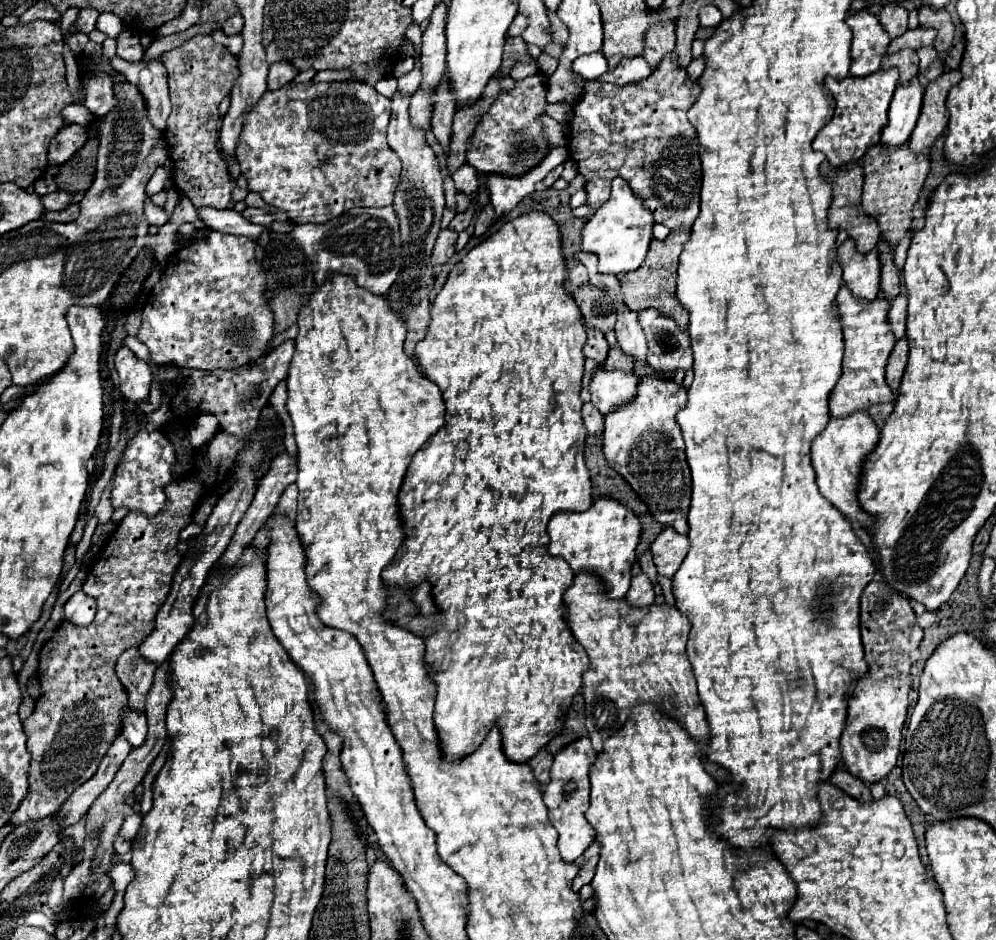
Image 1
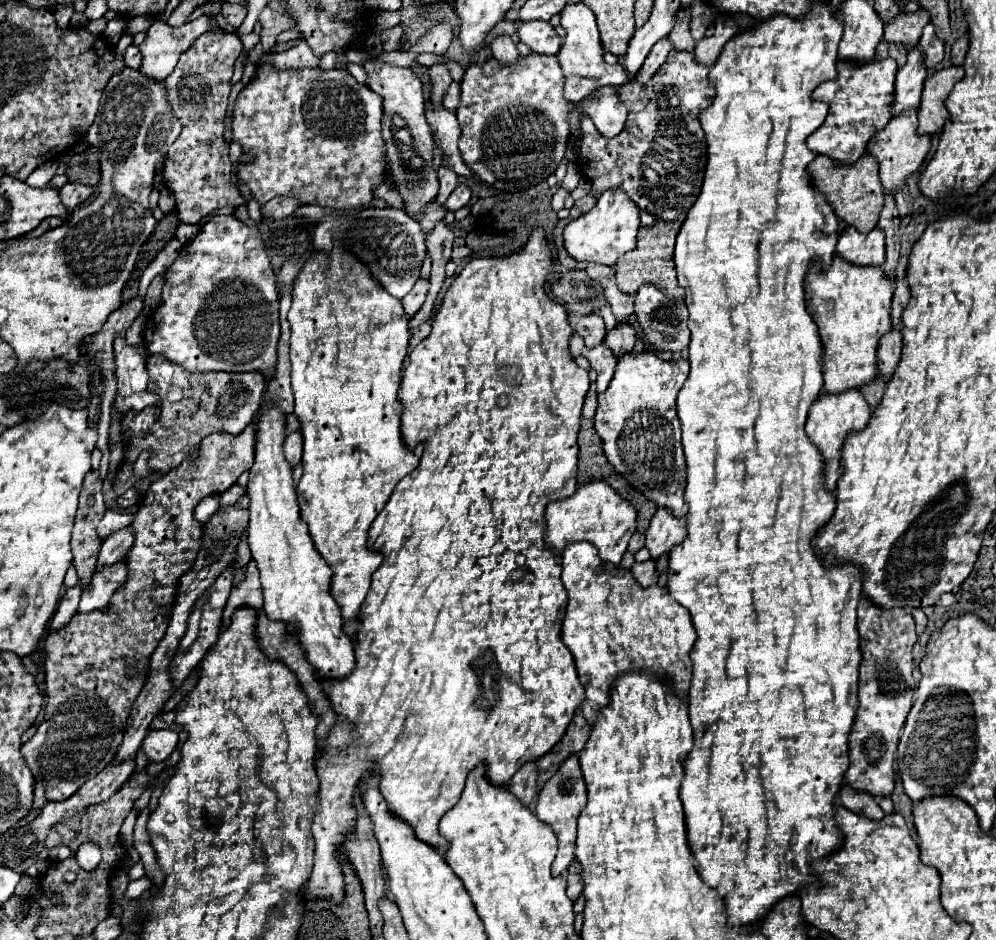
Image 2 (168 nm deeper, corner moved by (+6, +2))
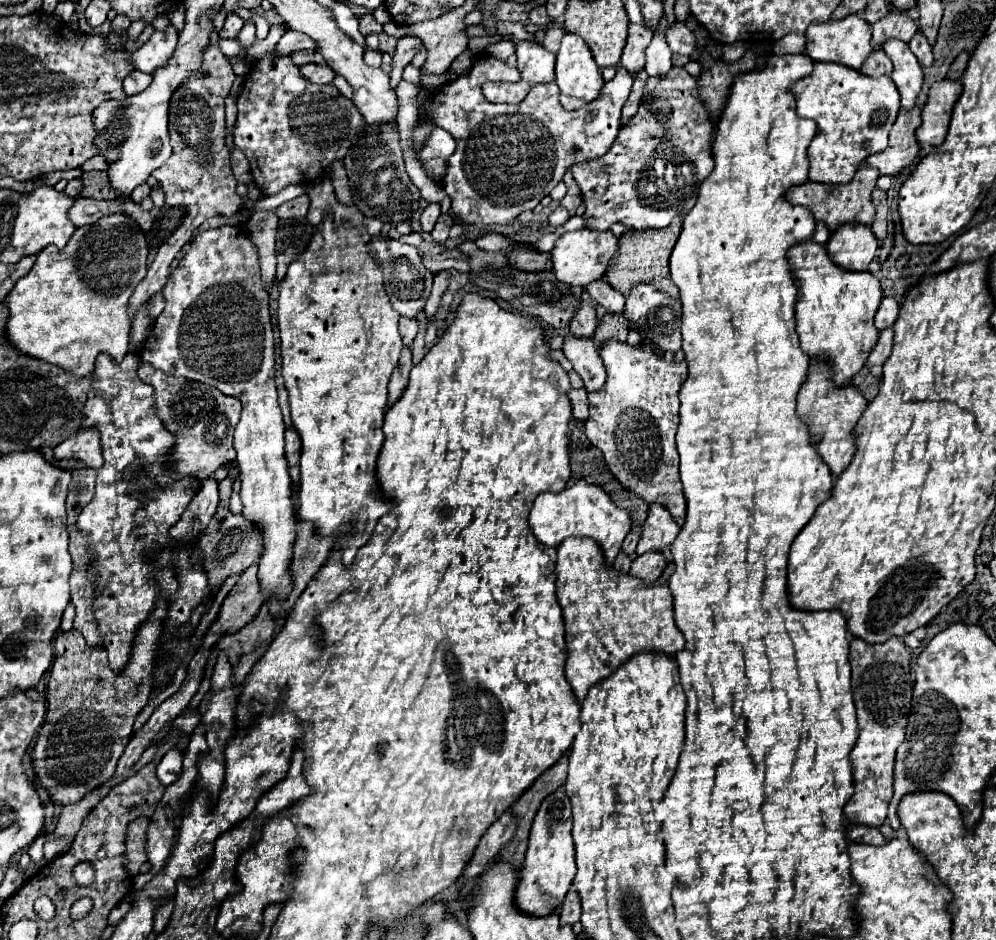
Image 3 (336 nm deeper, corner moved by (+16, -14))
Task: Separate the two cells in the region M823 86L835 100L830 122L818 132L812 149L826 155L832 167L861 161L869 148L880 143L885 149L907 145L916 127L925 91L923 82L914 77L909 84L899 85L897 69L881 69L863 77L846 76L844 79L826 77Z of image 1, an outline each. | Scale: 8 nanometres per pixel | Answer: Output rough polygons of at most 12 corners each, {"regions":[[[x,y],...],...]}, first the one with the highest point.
{"regions":[[[897,69],[826,77],[835,100],[812,149],[832,167],[880,142]],[[897,85],[881,130],[885,149],[907,145],[925,87]]]}

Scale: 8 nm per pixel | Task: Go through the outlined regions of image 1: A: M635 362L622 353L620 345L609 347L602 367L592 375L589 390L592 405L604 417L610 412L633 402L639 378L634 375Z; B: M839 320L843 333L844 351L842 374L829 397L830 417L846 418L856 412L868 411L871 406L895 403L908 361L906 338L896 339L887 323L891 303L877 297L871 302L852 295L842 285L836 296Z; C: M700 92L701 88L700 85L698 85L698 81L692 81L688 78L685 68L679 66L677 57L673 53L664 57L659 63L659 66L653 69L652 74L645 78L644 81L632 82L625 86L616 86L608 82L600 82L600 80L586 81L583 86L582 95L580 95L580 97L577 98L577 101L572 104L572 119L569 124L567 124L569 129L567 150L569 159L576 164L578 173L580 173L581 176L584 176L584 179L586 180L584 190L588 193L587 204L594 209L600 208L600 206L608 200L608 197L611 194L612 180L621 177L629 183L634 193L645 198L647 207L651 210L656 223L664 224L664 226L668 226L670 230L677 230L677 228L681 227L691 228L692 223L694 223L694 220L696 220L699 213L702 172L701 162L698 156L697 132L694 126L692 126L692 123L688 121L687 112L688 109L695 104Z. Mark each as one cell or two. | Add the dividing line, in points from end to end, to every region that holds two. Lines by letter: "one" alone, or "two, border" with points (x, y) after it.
A: two, border (600, 367), (606, 370), (619, 369), (632, 373)
B: two, border (897, 339), (884, 366), (885, 381), (895, 395)
C: one

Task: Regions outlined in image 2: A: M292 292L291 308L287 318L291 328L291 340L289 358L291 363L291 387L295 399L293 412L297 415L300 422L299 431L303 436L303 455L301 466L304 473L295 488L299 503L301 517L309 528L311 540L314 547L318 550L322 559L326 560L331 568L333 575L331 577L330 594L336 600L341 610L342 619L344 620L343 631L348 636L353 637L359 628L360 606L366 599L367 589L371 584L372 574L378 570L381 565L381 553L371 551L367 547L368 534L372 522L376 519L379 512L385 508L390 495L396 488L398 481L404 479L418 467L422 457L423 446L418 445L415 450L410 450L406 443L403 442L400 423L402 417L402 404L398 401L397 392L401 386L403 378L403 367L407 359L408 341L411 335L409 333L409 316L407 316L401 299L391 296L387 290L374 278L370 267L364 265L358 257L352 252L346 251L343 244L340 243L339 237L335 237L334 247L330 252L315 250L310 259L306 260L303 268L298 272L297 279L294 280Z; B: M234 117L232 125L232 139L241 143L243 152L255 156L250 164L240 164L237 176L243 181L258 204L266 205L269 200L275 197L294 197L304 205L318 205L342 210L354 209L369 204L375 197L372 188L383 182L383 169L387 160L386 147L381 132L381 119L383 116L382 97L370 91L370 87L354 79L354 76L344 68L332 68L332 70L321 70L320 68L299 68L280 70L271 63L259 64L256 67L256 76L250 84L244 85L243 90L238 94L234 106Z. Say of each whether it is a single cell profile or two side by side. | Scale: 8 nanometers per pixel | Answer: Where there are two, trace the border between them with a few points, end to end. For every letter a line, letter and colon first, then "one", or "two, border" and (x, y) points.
A: one
B: one

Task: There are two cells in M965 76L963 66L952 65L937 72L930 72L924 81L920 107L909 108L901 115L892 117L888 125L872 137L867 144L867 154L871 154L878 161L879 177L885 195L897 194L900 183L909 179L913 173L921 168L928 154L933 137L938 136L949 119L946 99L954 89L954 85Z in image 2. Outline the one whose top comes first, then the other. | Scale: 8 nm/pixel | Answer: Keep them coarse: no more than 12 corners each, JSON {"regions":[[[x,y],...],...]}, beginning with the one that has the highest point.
{"regions":[[[963,66],[930,72],[924,81],[918,132],[938,136],[949,119],[946,99]],[[917,107],[872,137],[885,195],[921,168],[933,136],[918,132]]]}

